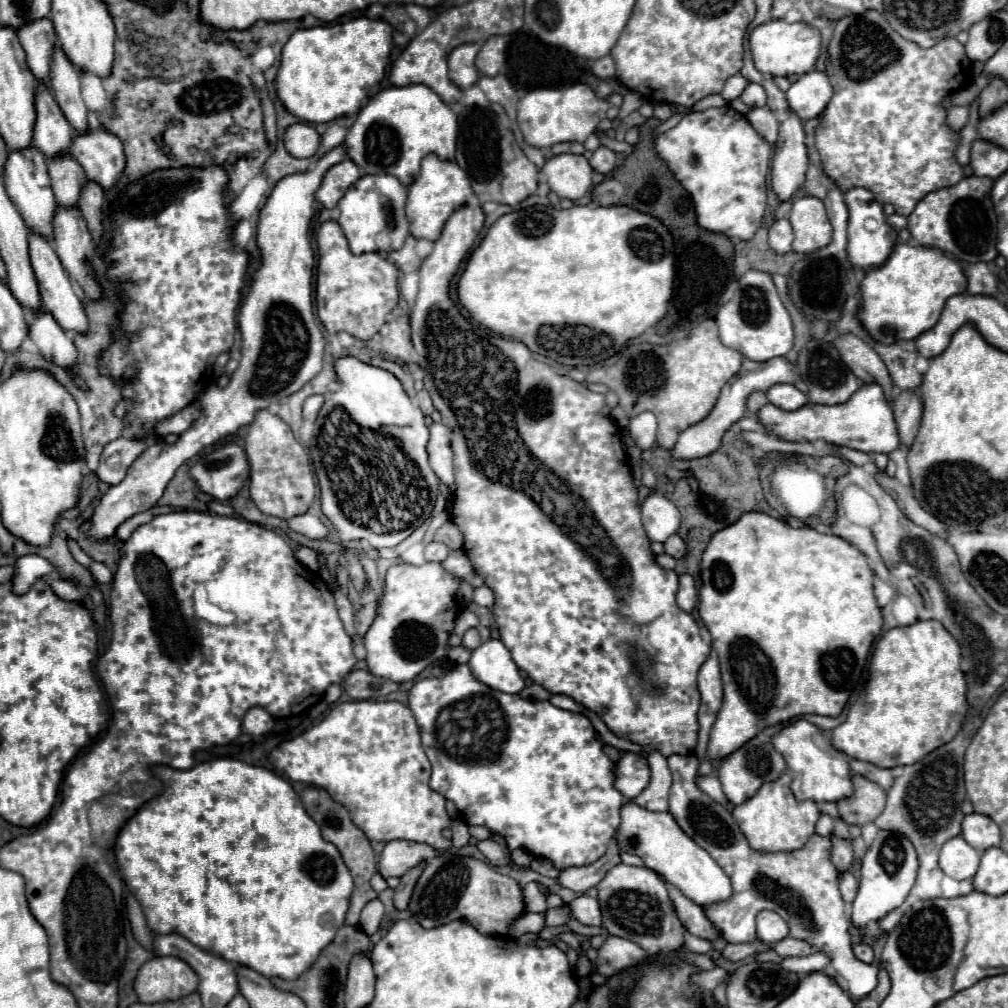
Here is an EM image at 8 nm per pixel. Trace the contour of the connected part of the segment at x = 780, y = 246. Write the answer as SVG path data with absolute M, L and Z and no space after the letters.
M781 218L769 228L769 246L777 254L787 254L791 252L791 242L793 242L793 228L789 220Z

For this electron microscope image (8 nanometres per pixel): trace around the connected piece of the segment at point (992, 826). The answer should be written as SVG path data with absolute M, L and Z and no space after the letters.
M983 814L965 816L961 836L979 852L985 852L991 846L999 846L999 826Z

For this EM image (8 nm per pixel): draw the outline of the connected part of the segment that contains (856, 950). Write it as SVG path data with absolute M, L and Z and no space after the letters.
M857 944L857 946L853 946L853 954L861 962L867 962L867 964L873 962L873 948L869 944Z

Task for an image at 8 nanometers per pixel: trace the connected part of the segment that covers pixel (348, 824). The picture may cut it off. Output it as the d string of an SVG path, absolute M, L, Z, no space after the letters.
M305 788L305 790L301 792L301 802L303 802L307 814L319 824L323 838L325 838L327 842L331 842L331 844L337 846L337 850L339 850L341 856L343 856L343 862L347 864L347 868L349 868L349 872L351 872L351 876L353 876L353 880L355 880L355 890L353 890L353 896L351 896L351 902L349 902L349 912L347 912L347 916L345 916L345 924L357 926L359 914L361 914L363 906L365 906L367 902L371 902L371 900L377 898L377 892L375 892L375 890L371 888L371 884L369 884L369 878L375 874L375 854L373 854L373 850L371 850L371 844L369 844L367 836L351 822L347 808L341 806L339 802L335 802L335 800L329 796L329 792L325 792L325 790L321 790L321 788Z

